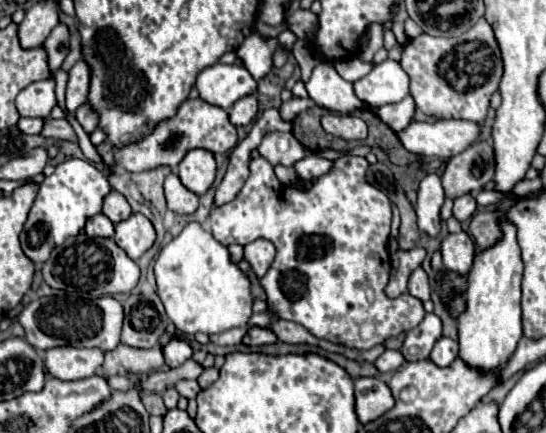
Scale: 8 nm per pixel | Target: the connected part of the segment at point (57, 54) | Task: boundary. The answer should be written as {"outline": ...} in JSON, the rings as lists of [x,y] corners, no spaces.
{"outline":[[[57,24],[49,38],[45,40],[45,48],[49,54],[49,68],[55,72],[61,68],[65,56],[67,56],[67,46],[69,46],[69,28],[65,24]]]}

